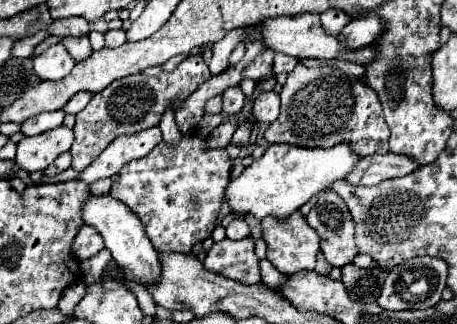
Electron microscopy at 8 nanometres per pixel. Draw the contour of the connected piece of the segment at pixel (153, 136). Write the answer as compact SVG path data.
M152 127L146 131L140 131L132 137L118 137L108 145L106 153L102 153L102 157L94 159L94 165L90 165L90 169L84 169L80 173L80 179L86 181L88 185L104 179L104 177L112 177L116 173L120 173L120 169L130 163L132 159L140 159L144 155L148 155L158 143L162 141L162 133L160 127Z

